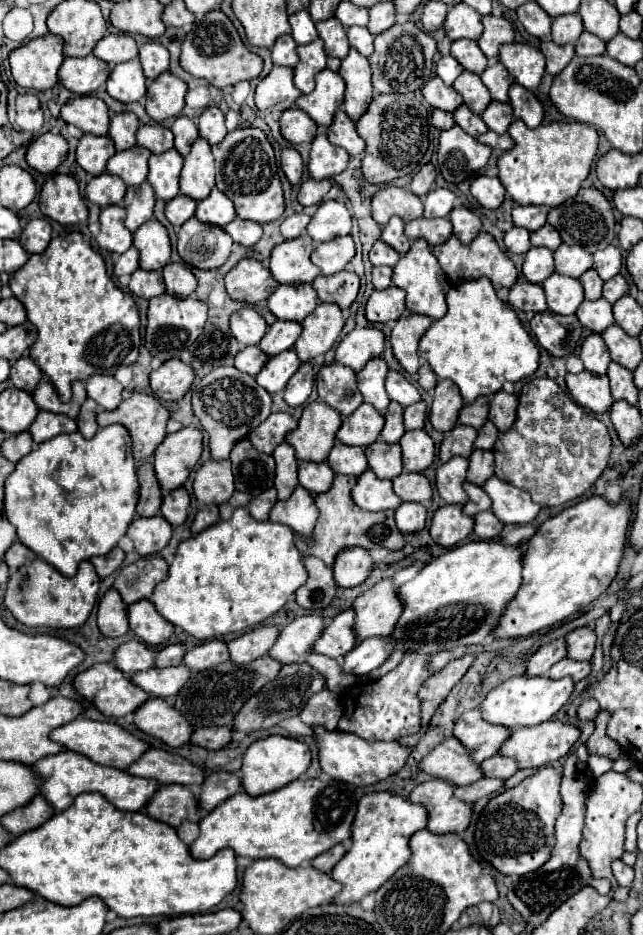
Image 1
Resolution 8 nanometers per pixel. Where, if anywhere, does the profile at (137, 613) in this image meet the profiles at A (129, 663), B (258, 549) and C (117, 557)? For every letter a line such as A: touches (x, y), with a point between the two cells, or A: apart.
A: touches (145, 643)
B: touches (161, 615)
C: apart

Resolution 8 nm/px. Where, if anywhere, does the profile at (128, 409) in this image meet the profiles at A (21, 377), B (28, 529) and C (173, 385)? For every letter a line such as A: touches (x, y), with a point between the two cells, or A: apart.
A: apart
B: touches (127, 432)
C: touches (156, 397)

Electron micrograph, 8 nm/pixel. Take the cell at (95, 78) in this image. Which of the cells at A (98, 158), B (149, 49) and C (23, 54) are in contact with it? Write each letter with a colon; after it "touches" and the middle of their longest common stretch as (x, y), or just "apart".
A: apart
B: apart
C: touches (59, 69)

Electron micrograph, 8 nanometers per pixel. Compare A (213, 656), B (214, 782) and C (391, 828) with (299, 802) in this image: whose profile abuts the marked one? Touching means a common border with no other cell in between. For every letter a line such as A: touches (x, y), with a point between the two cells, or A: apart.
A: apart
B: touches (225, 800)
C: touches (353, 821)

